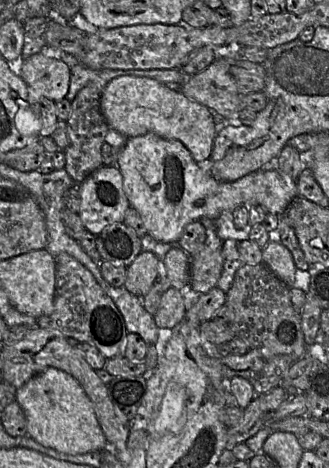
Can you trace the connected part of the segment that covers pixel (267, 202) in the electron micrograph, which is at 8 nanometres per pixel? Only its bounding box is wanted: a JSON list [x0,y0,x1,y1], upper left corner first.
[117,133,298,243]

